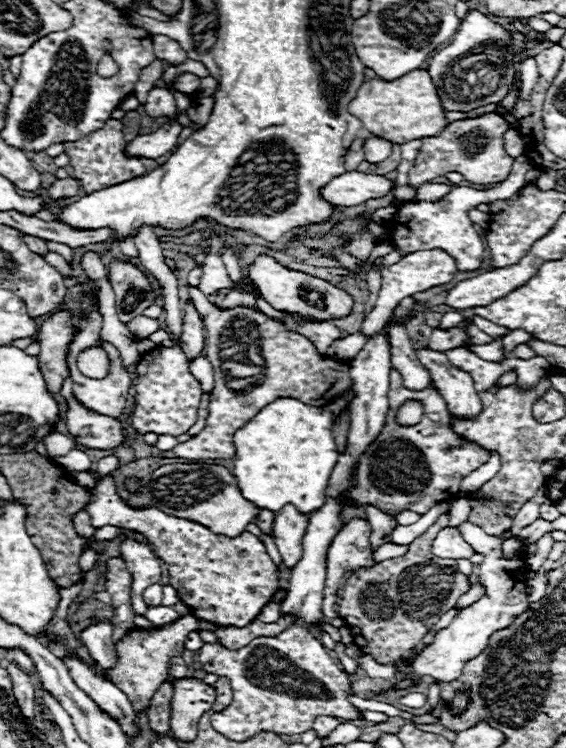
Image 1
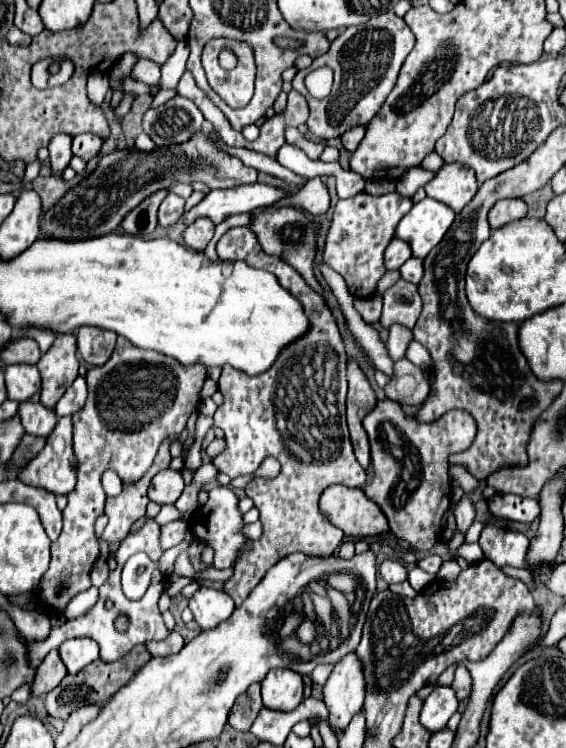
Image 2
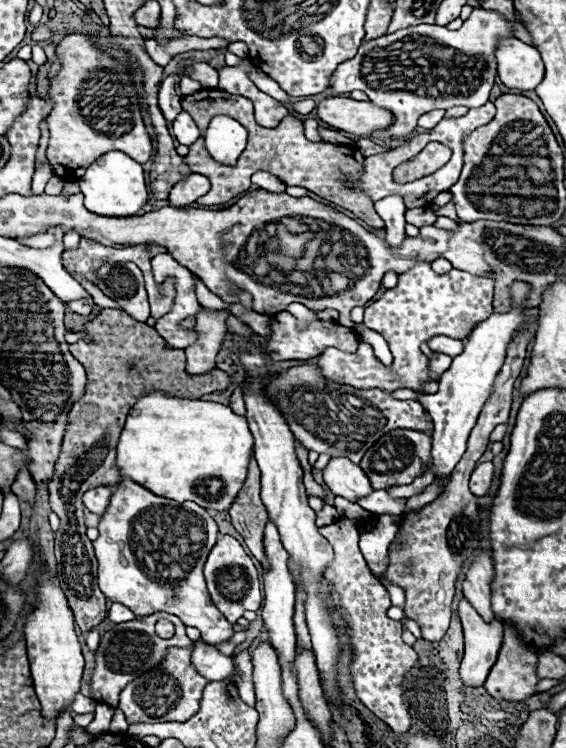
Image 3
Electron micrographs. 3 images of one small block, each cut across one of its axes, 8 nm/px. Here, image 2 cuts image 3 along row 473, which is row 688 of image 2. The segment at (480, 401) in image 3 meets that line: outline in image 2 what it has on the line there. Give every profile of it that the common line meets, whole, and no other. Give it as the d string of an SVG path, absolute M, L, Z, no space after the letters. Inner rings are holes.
M436 686L432 694L424 700L424 708L420 712L420 722L430 732L438 732L446 726L450 716L458 710L458 700L450 686Z

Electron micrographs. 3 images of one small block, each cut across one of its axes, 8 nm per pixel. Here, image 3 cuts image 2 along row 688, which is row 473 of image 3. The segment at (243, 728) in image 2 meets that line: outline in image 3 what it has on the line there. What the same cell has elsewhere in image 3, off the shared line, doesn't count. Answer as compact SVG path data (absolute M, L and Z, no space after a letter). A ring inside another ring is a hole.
M254 456L250 458L248 464L248 478L242 490L238 492L234 504L230 506L230 516L234 528L242 534L252 556L258 558L264 566L268 566L264 556L264 544L262 544L268 512L260 500L260 470Z

